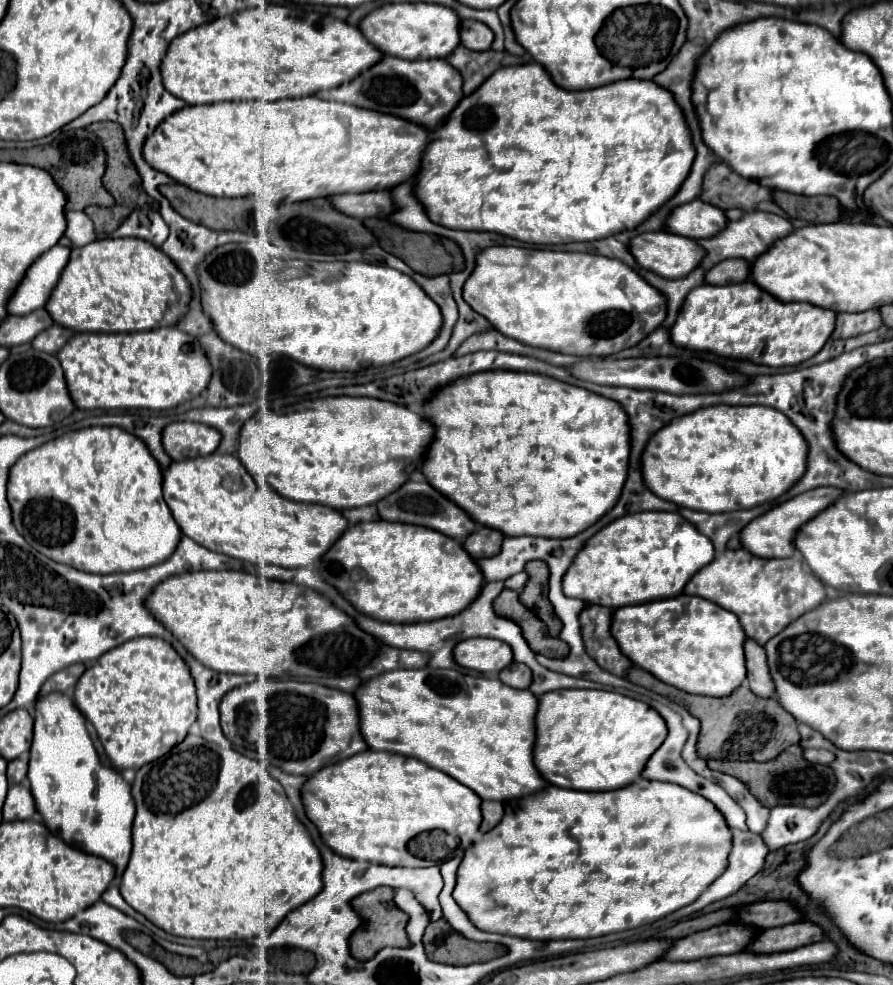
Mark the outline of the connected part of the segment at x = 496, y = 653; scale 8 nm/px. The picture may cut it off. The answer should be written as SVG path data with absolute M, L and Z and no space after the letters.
M466 639L460 641L454 649L454 661L466 669L480 673L500 673L512 661L512 649L498 639Z

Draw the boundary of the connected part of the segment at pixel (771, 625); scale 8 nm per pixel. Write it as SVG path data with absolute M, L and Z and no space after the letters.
M728 549L720 553L712 565L706 565L700 569L700 573L696 573L696 577L692 577L692 581L688 581L684 593L698 595L732 611L740 619L748 639L756 641L758 645L766 645L768 639L786 629L792 621L826 601L824 583L810 573L804 561L792 557L764 559L746 549Z

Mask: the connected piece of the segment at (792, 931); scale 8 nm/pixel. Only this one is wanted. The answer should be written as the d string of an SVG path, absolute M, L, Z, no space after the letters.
M800 921L800 923L790 923L784 927L772 927L762 931L752 943L752 947L748 947L748 951L778 953L778 951L788 951L810 943L818 943L818 941L824 941L822 927L818 923Z

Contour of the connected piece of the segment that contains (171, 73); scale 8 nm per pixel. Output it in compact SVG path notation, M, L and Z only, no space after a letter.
M262 3L256 9L216 19L176 37L164 57L162 77L166 89L188 105L250 99L280 101L342 87L380 63L382 57L384 53L346 21Z

